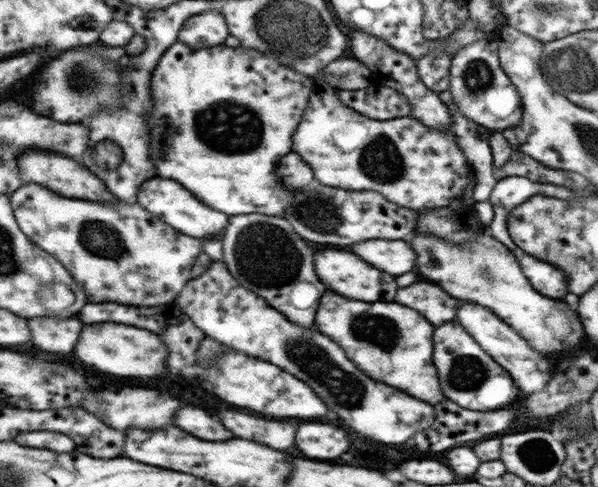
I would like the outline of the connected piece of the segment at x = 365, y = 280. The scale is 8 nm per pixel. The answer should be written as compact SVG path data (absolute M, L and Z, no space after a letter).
M322 251L320 259L316 259L316 271L320 271L320 279L324 279L323 282L328 283L336 293L350 297L350 299L360 299L360 301L368 301L368 303L388 299L388 303L390 303L390 301L394 301L394 295L398 291L396 277L372 267L358 255L346 253L346 251Z

